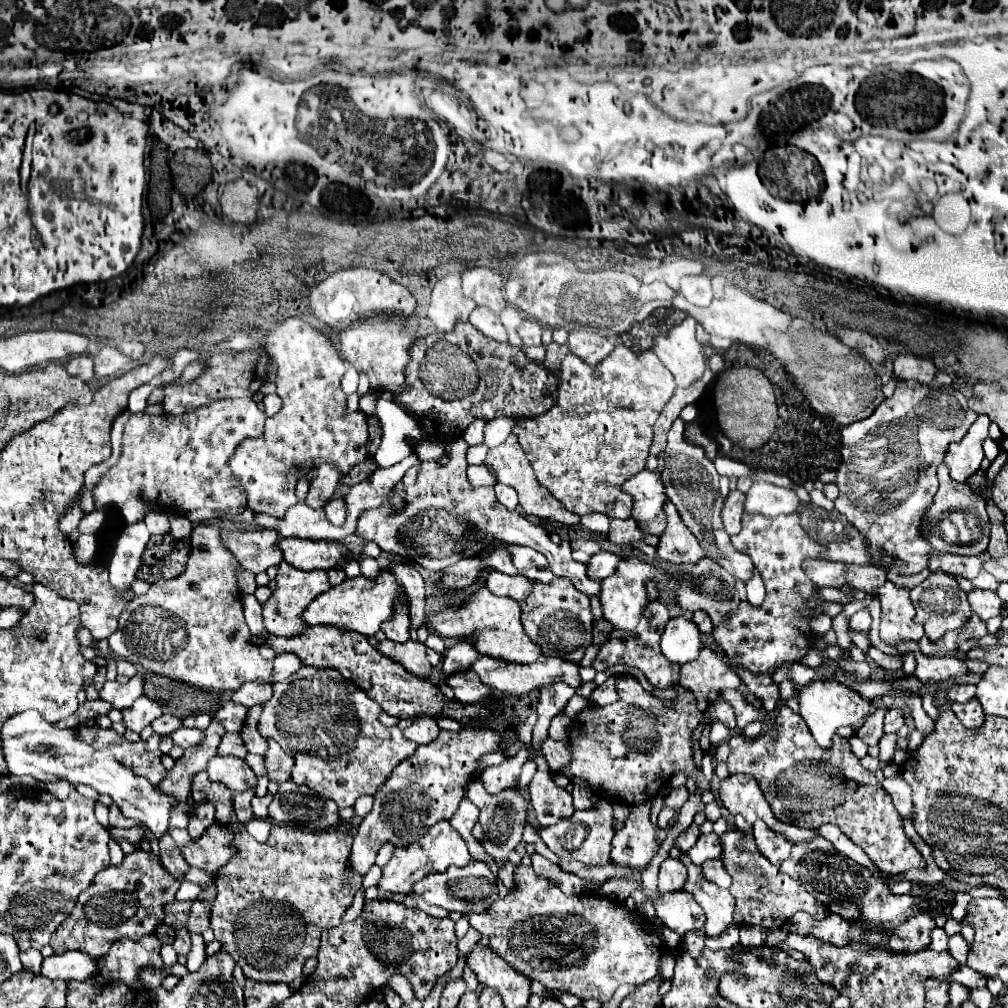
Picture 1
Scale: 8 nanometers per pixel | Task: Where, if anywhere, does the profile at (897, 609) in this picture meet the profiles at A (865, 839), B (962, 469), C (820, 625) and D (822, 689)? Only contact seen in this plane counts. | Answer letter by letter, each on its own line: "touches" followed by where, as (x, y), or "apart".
A: apart
B: apart
C: apart
D: apart

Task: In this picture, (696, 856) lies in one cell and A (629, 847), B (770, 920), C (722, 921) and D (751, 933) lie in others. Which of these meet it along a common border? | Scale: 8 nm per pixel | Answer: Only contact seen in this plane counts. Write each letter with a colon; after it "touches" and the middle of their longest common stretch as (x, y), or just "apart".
A: apart
B: touches (721, 847)
C: touches (692, 861)
D: apart

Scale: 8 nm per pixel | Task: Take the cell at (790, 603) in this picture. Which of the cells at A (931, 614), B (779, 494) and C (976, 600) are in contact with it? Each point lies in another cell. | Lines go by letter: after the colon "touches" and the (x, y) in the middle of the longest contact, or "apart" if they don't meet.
A: apart
B: touches (768, 515)
C: apart

